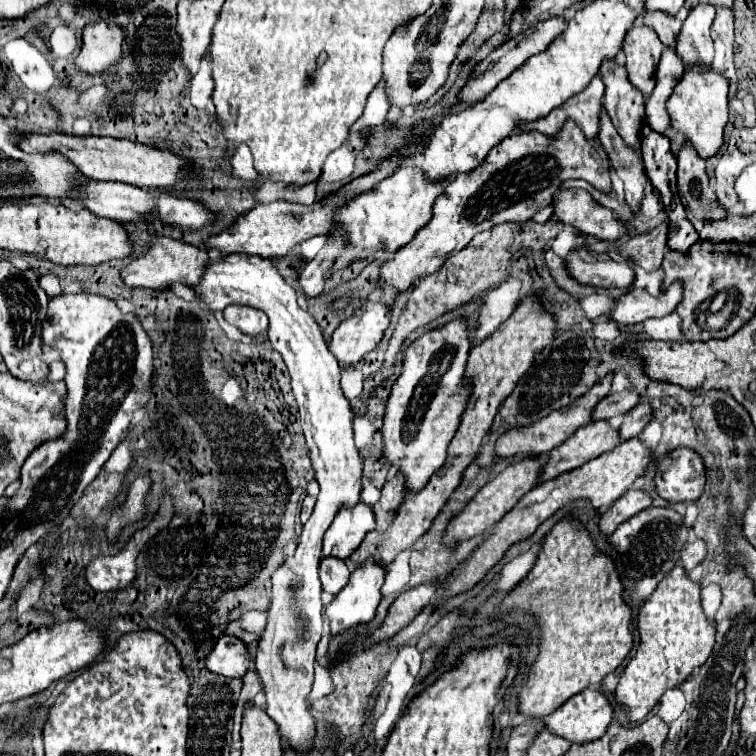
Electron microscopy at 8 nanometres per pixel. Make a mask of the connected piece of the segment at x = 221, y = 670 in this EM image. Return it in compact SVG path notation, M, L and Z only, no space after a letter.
M222 634L206 660L206 668L214 674L224 674L228 678L242 678L248 672L250 652L248 646L236 638Z

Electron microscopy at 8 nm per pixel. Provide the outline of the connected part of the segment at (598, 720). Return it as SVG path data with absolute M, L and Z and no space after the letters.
M586 688L546 716L544 724L550 732L582 744L600 738L612 722L612 716L614 708L608 696L600 688Z

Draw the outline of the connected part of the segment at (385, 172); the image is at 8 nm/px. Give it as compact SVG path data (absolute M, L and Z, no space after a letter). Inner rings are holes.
M396 152L390 158L384 158L378 168L374 172L368 172L364 176L358 176L354 180L350 180L346 186L342 186L340 190L328 194L322 200L316 200L310 206L302 206L302 204L292 204L292 202L272 202L272 204L258 204L254 206L250 212L242 214L236 224L222 232L220 236L214 236L206 242L206 246L218 248L224 254L232 254L232 252L244 252L244 254L258 254L262 258L274 258L274 256L286 256L292 248L296 248L300 242L308 240L310 236L316 234L328 234L330 228L334 226L332 218L336 218L336 206L340 206L340 202L348 202L348 198L356 198L356 194L364 194L364 190L374 188L376 184L380 184L384 178L392 176L396 172L396 168L400 168L400 164L406 160L404 154Z

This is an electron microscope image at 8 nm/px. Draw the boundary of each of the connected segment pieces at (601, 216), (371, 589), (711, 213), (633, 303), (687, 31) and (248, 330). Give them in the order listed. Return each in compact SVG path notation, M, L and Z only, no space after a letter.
M562 190L554 200L554 216L600 240L614 242L626 236L626 222L600 206L586 190Z
M372 560L358 566L350 574L350 580L344 586L344 590L340 590L340 594L336 594L336 598L326 608L326 616L330 618L332 636L344 634L344 632L348 632L348 630L352 630L356 626L366 626L374 618L376 608L380 604L380 588L382 588L382 584L384 584L384 568L376 566L376 562L372 562Z
M684 142L684 146L676 154L678 158L678 188L684 192L686 204L692 210L692 222L696 230L708 220L718 220L724 218L726 210L722 206L710 208L714 198L714 192L708 186L708 176L704 170L704 158Z
M672 282L672 286L658 296L652 296L646 288L634 288L618 298L618 306L610 312L610 318L620 324L638 324L648 318L660 318L674 312L682 296L684 290L680 282Z
M696 4L690 8L676 38L676 52L682 56L684 66L690 66L694 62L702 62L704 66L712 64L714 44L710 38L710 28L714 16L716 10L712 4Z
M226 306L222 314L224 314L224 320L236 326L242 334L248 334L252 338L266 334L268 318L260 310L252 310L248 306Z

